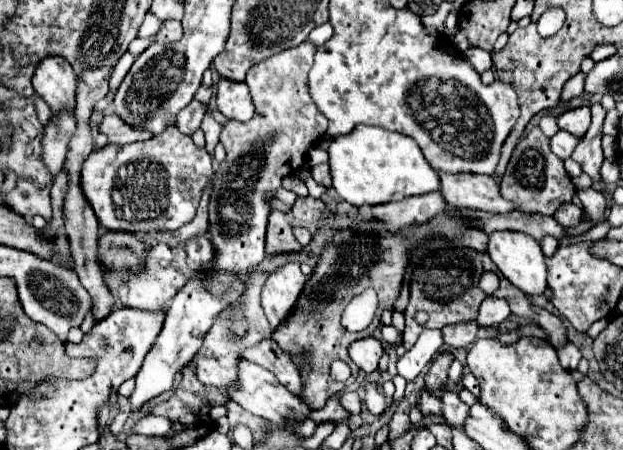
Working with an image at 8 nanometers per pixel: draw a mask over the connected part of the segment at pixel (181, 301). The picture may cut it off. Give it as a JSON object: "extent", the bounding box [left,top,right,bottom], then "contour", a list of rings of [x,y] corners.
{"extent":[129,278,243,412],"contour":[[[193,278],[171,300],[169,310],[165,314],[163,328],[161,328],[153,348],[145,356],[145,362],[143,362],[141,370],[137,372],[137,386],[135,386],[133,394],[129,396],[131,412],[137,412],[145,402],[149,402],[149,400],[153,400],[153,398],[157,398],[157,396],[161,396],[161,394],[165,394],[167,390],[173,388],[175,374],[191,362],[191,358],[201,348],[205,332],[211,328],[213,320],[227,306],[227,302],[233,302],[239,296],[239,290],[243,290],[243,286],[239,286],[239,282],[235,282],[235,290],[227,290],[227,294],[223,294],[223,296],[213,296],[207,288],[201,286],[199,278]]]}

